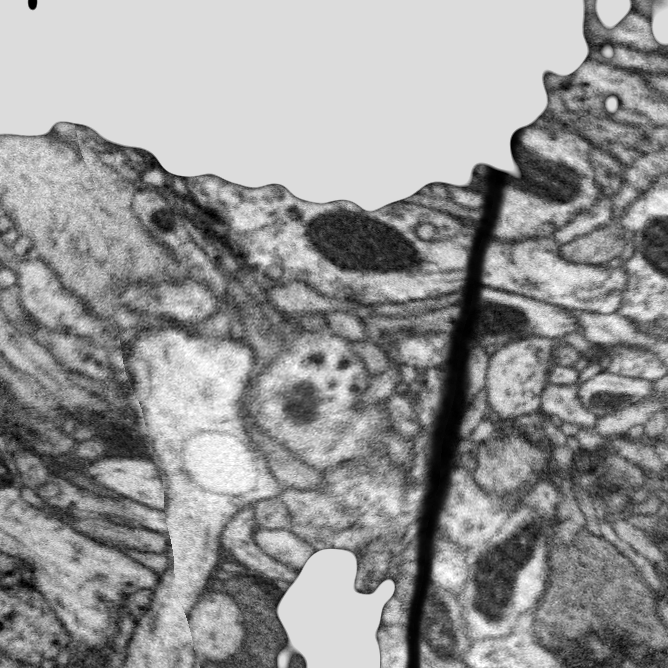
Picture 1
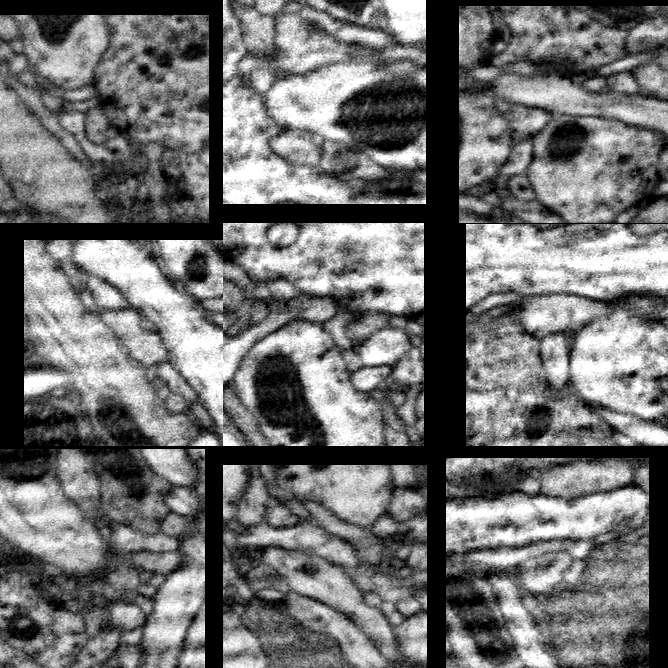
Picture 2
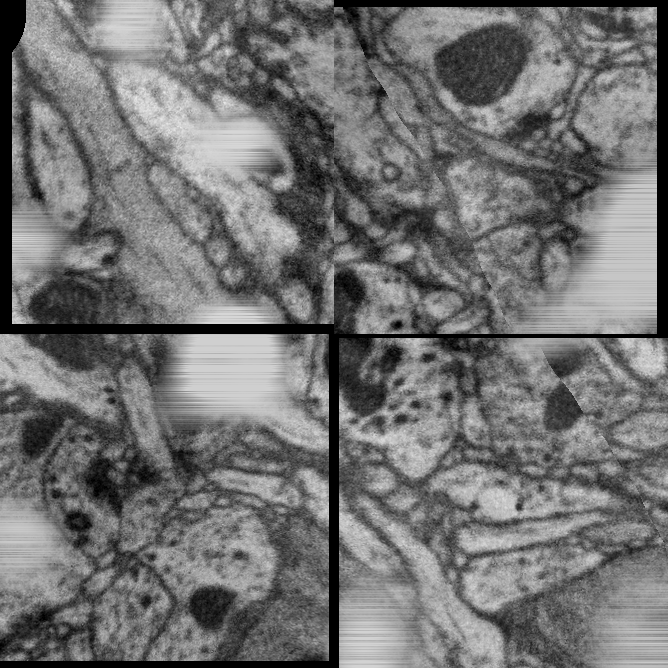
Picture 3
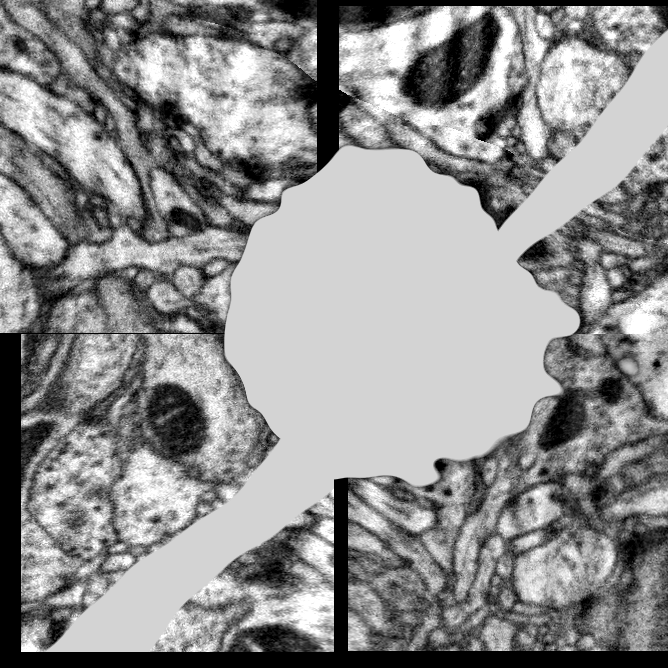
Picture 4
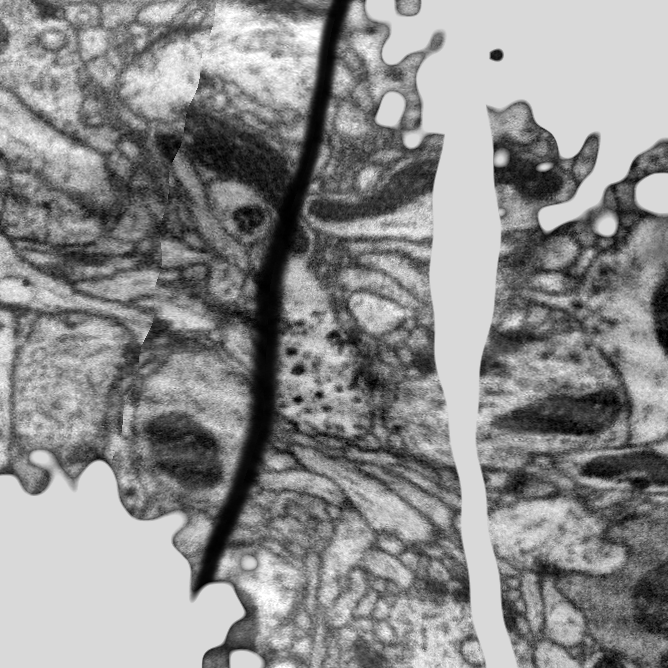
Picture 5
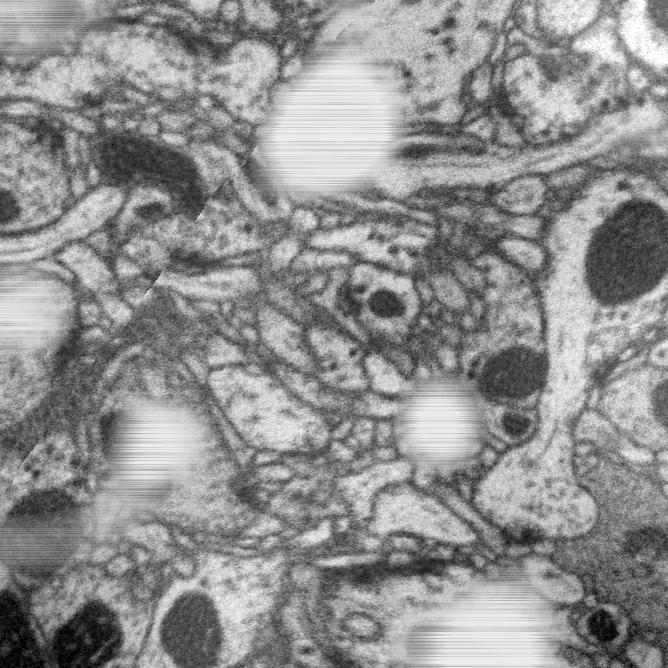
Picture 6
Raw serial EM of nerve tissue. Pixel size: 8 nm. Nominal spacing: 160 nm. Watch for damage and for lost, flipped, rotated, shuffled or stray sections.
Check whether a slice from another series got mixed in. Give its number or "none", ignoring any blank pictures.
none

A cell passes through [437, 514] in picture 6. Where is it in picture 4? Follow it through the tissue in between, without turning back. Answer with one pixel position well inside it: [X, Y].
[411, 517]

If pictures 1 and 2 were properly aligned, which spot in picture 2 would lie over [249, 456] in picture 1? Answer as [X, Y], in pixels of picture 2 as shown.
[246, 439]

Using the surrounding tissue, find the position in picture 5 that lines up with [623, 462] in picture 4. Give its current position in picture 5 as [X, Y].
[604, 462]

